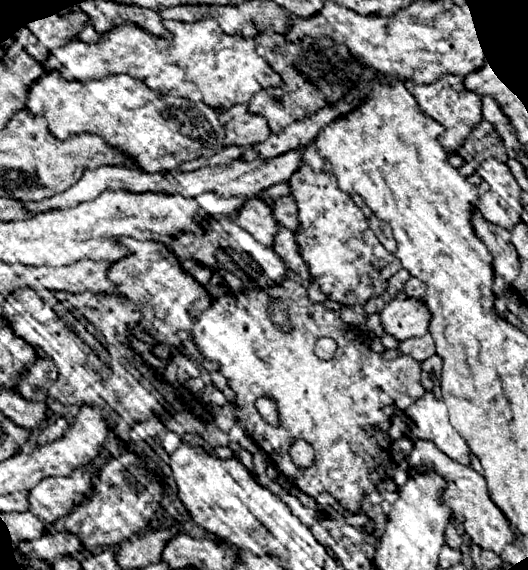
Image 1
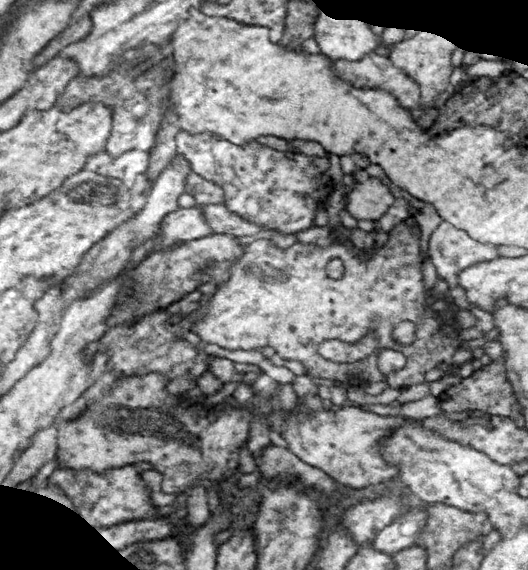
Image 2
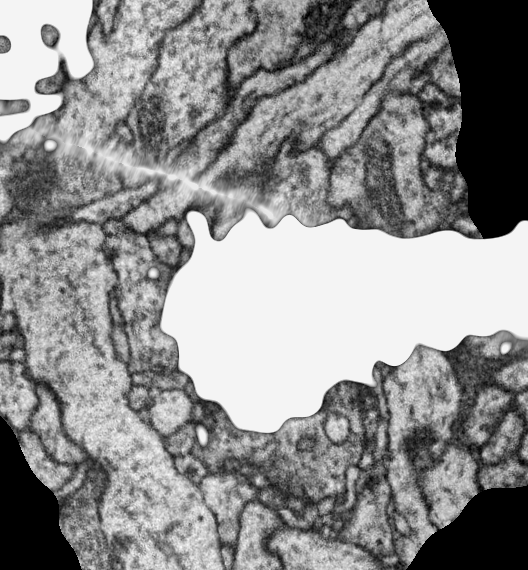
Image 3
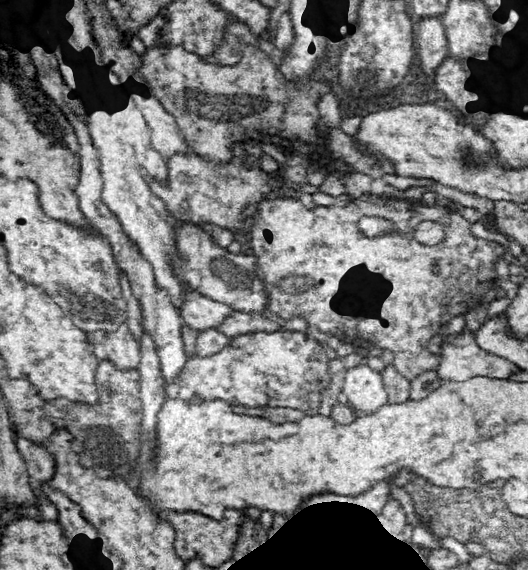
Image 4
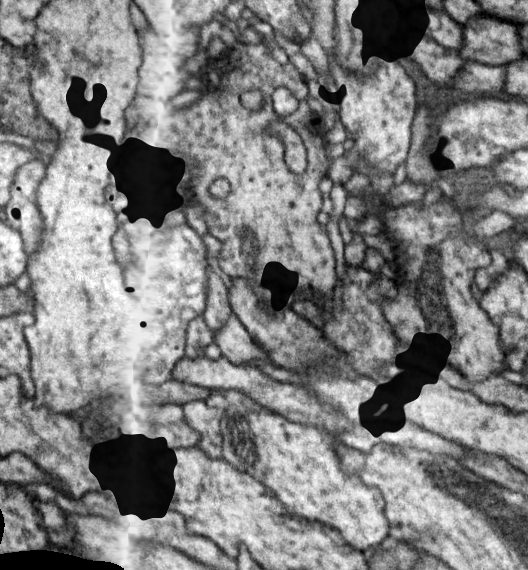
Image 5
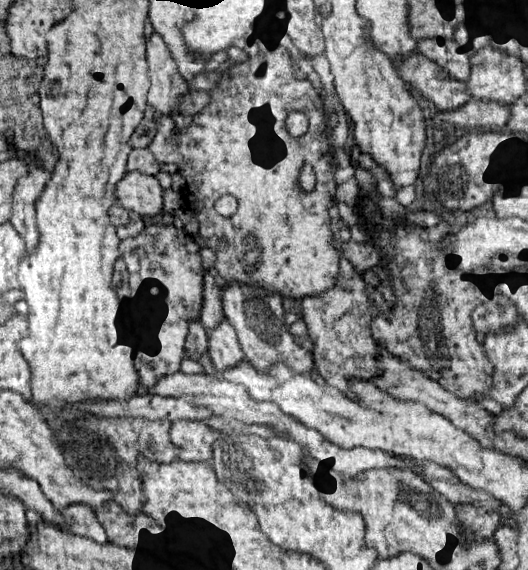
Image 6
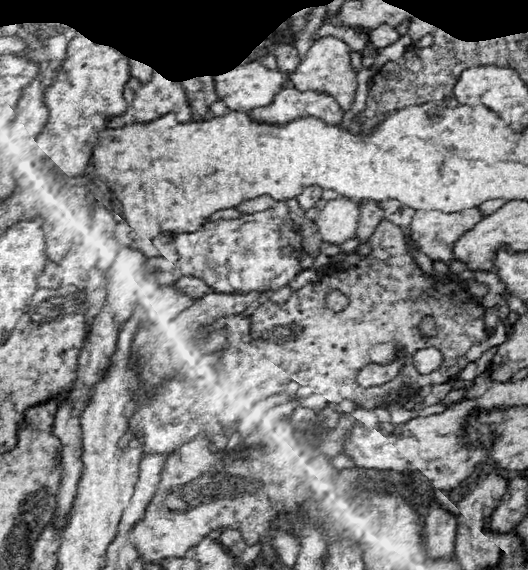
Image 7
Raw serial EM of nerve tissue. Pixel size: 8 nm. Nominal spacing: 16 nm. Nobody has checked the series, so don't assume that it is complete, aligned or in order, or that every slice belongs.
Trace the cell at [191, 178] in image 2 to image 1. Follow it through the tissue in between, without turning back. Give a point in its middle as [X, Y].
[285, 210]

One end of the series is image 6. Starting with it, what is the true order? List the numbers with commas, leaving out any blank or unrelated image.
6, 1, 4, 3, 7, 5, 2

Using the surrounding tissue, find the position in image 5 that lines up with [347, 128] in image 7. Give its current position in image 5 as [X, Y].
[48, 155]

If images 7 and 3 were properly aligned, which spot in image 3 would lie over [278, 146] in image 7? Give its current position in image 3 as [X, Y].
[78, 390]

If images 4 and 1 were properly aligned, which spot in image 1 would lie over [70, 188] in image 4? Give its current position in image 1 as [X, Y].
[81, 167]

